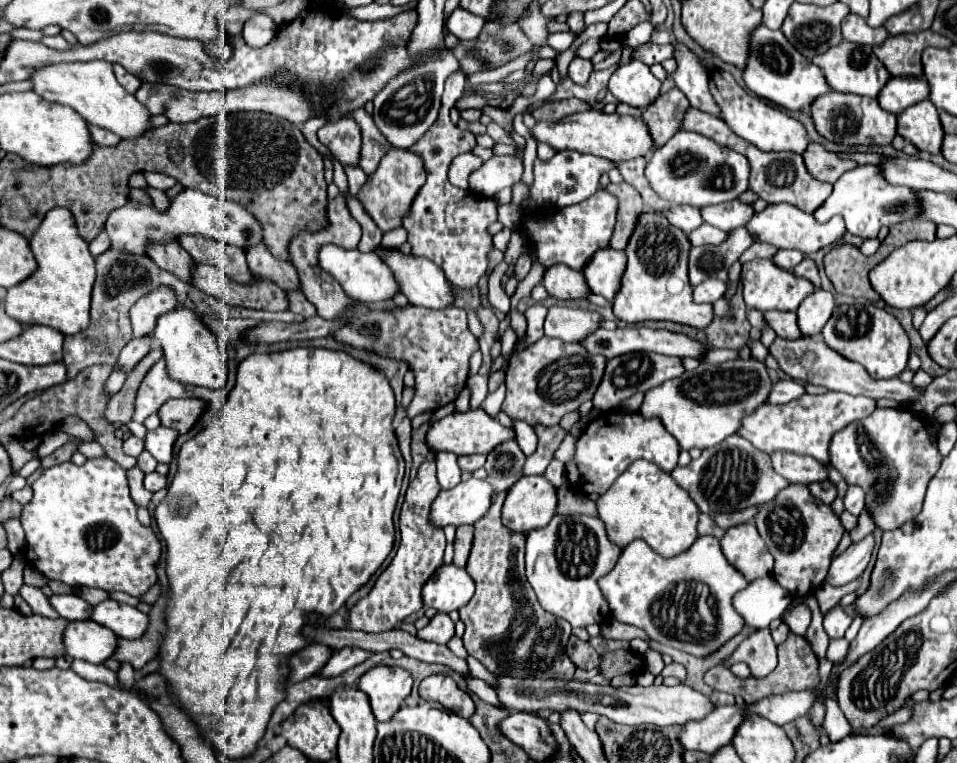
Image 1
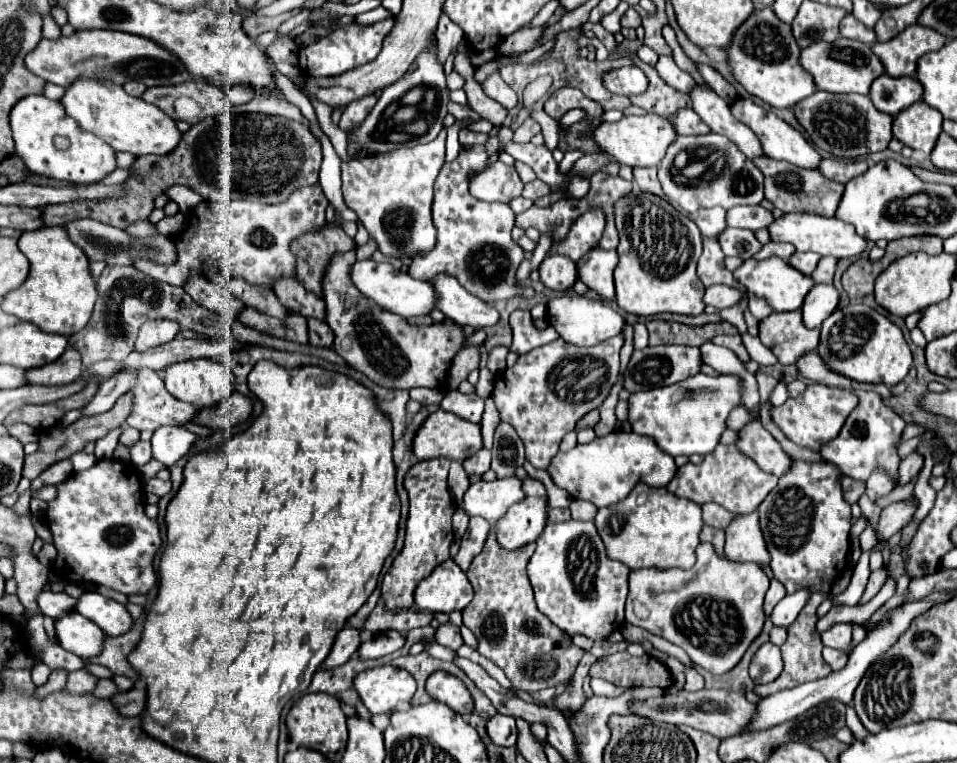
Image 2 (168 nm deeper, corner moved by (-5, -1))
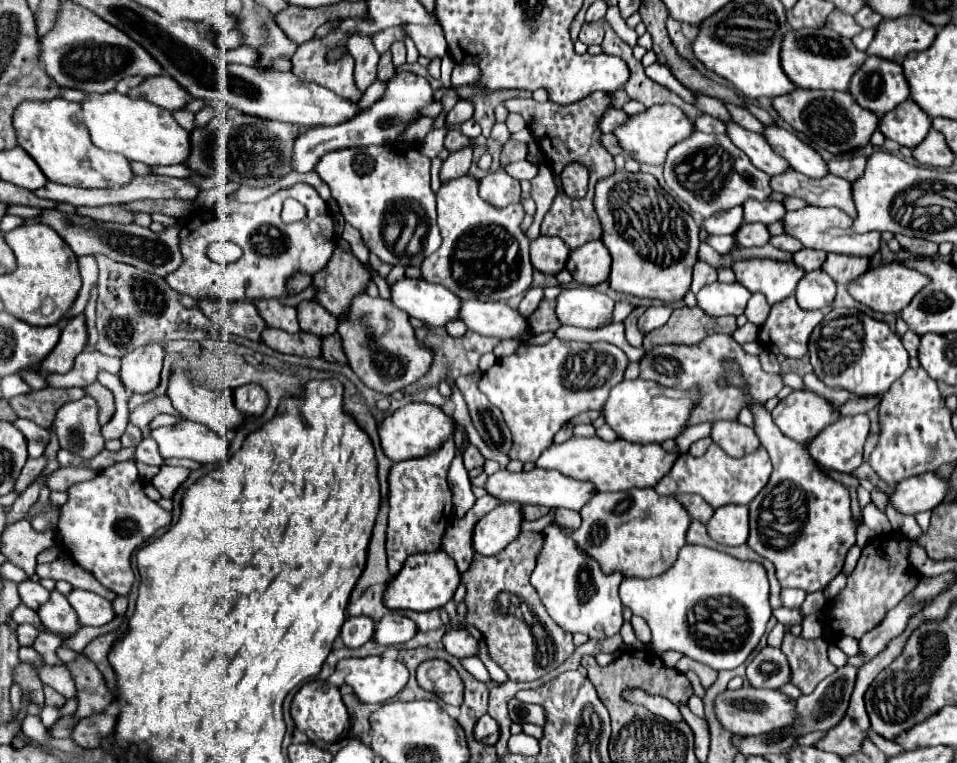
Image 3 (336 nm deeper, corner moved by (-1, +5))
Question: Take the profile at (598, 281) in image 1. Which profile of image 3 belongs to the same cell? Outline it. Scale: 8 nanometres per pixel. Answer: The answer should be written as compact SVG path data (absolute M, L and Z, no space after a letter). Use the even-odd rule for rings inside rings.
M593 240L569 252L565 266L573 280L583 286L597 286L609 278L611 256L601 240Z

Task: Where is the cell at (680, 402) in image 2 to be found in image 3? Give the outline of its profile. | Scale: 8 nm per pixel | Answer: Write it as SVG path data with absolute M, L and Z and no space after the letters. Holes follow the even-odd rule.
M641 378L623 380L609 392L609 398L601 408L601 414L619 438L629 442L641 442L641 444L651 444L651 442L659 444L663 440L677 438L685 430L695 398L697 398L697 392L661 388L659 384L653 384Z

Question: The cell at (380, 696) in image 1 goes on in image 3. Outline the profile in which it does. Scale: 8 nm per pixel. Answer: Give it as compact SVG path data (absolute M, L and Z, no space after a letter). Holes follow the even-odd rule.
M383 656L343 658L337 662L337 668L347 670L345 684L349 684L357 698L365 704L383 704L391 700L409 680L405 664Z

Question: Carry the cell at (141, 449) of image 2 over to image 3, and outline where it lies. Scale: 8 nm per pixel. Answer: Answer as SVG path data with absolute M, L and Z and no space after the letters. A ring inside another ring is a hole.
M143 438L139 442L137 452L135 452L135 460L145 462L145 464L153 464L153 466L163 466L163 458L161 458L157 442L153 438Z

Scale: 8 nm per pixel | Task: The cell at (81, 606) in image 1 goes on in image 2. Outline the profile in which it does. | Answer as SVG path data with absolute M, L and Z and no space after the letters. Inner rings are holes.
M45 590L41 598L37 598L37 602L41 612L51 618L61 618L67 612L73 612L77 606L77 600L73 596L65 592L51 592L51 590Z

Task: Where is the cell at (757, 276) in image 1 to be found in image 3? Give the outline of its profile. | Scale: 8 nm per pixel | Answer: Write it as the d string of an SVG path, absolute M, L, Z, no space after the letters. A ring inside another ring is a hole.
M771 258L737 260L731 268L739 284L743 284L749 292L763 294L769 304L785 300L785 296L793 294L805 274L805 270L795 262L779 262Z

